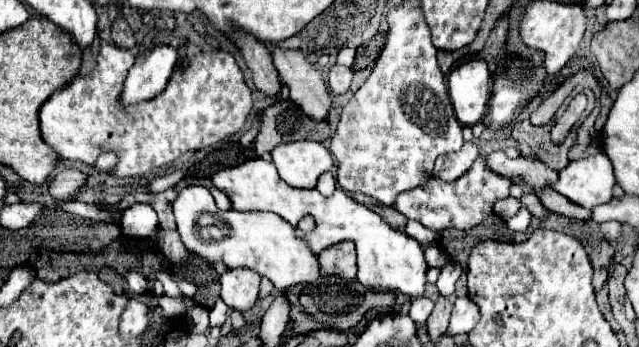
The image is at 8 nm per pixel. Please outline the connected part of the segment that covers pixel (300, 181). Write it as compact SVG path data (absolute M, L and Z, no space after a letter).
M310 140L280 144L272 150L272 160L280 178L294 188L314 188L318 176L334 166L330 152Z

